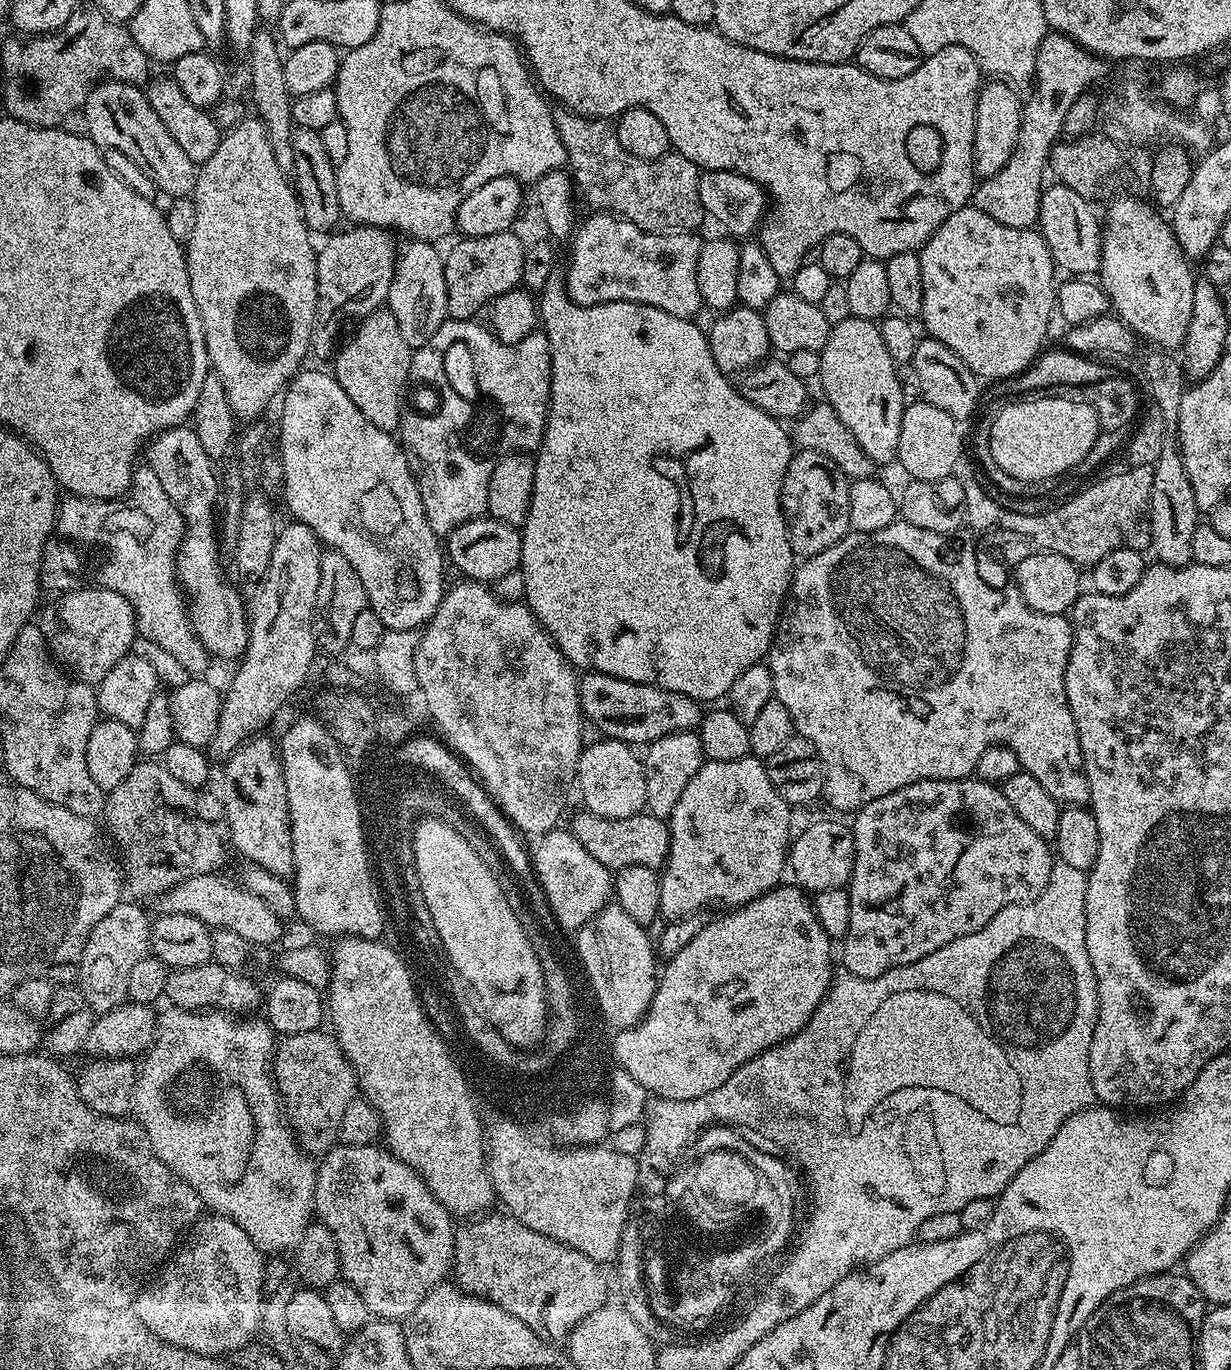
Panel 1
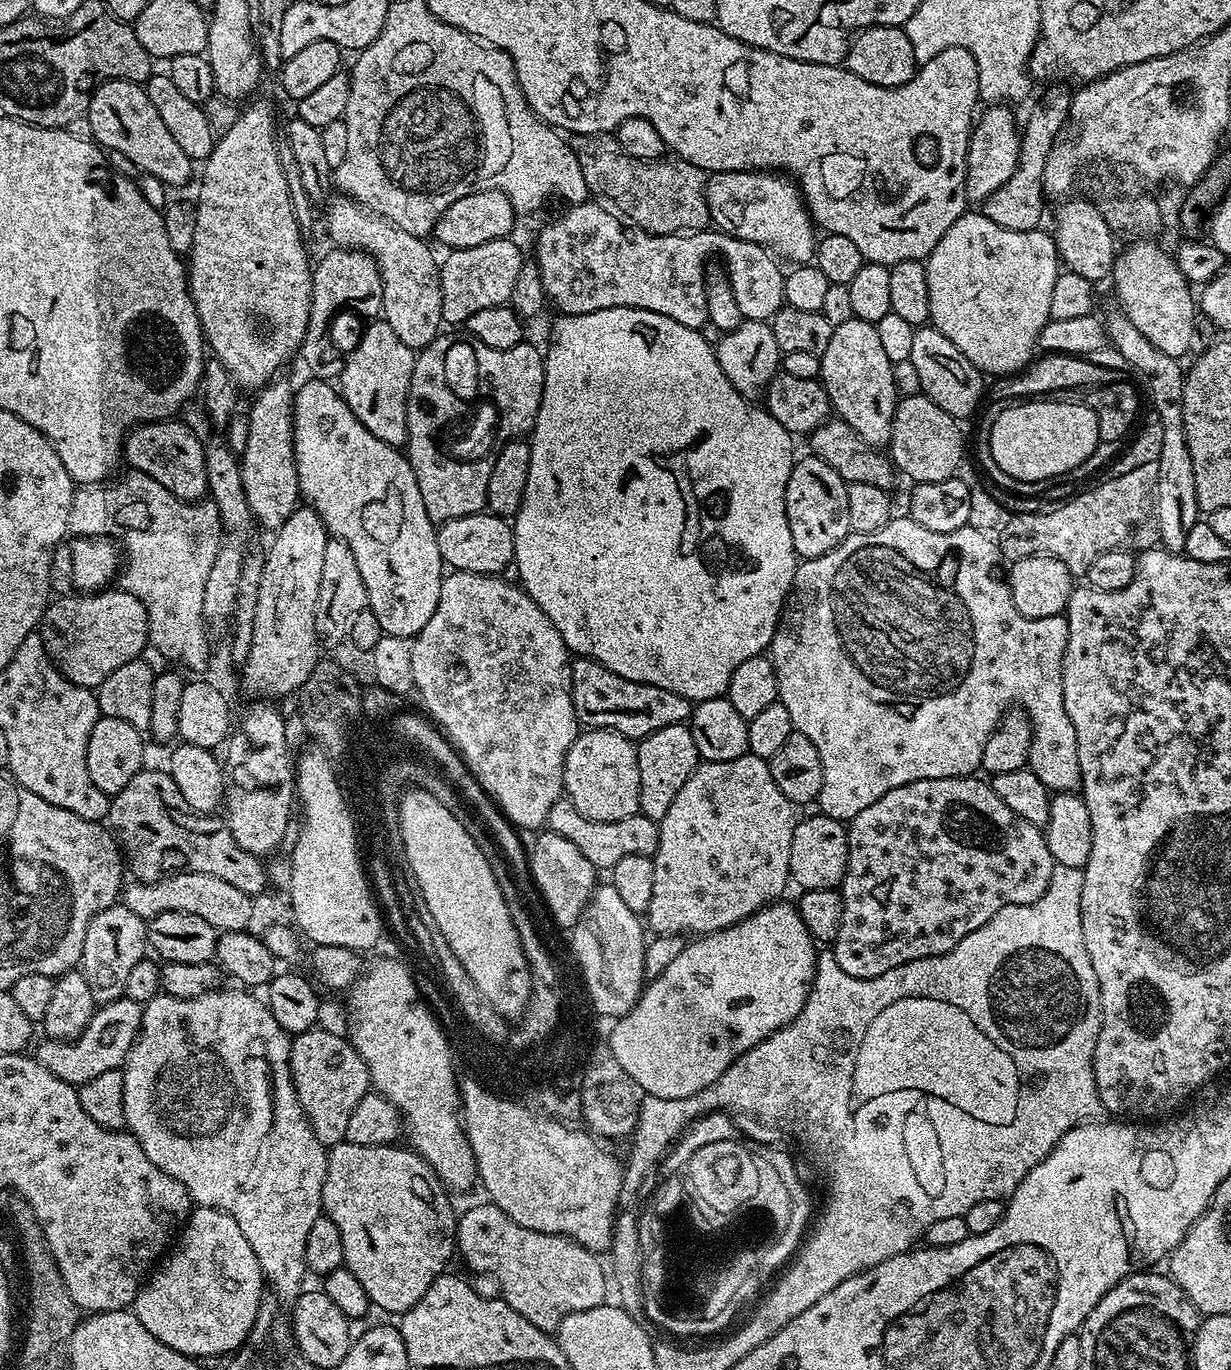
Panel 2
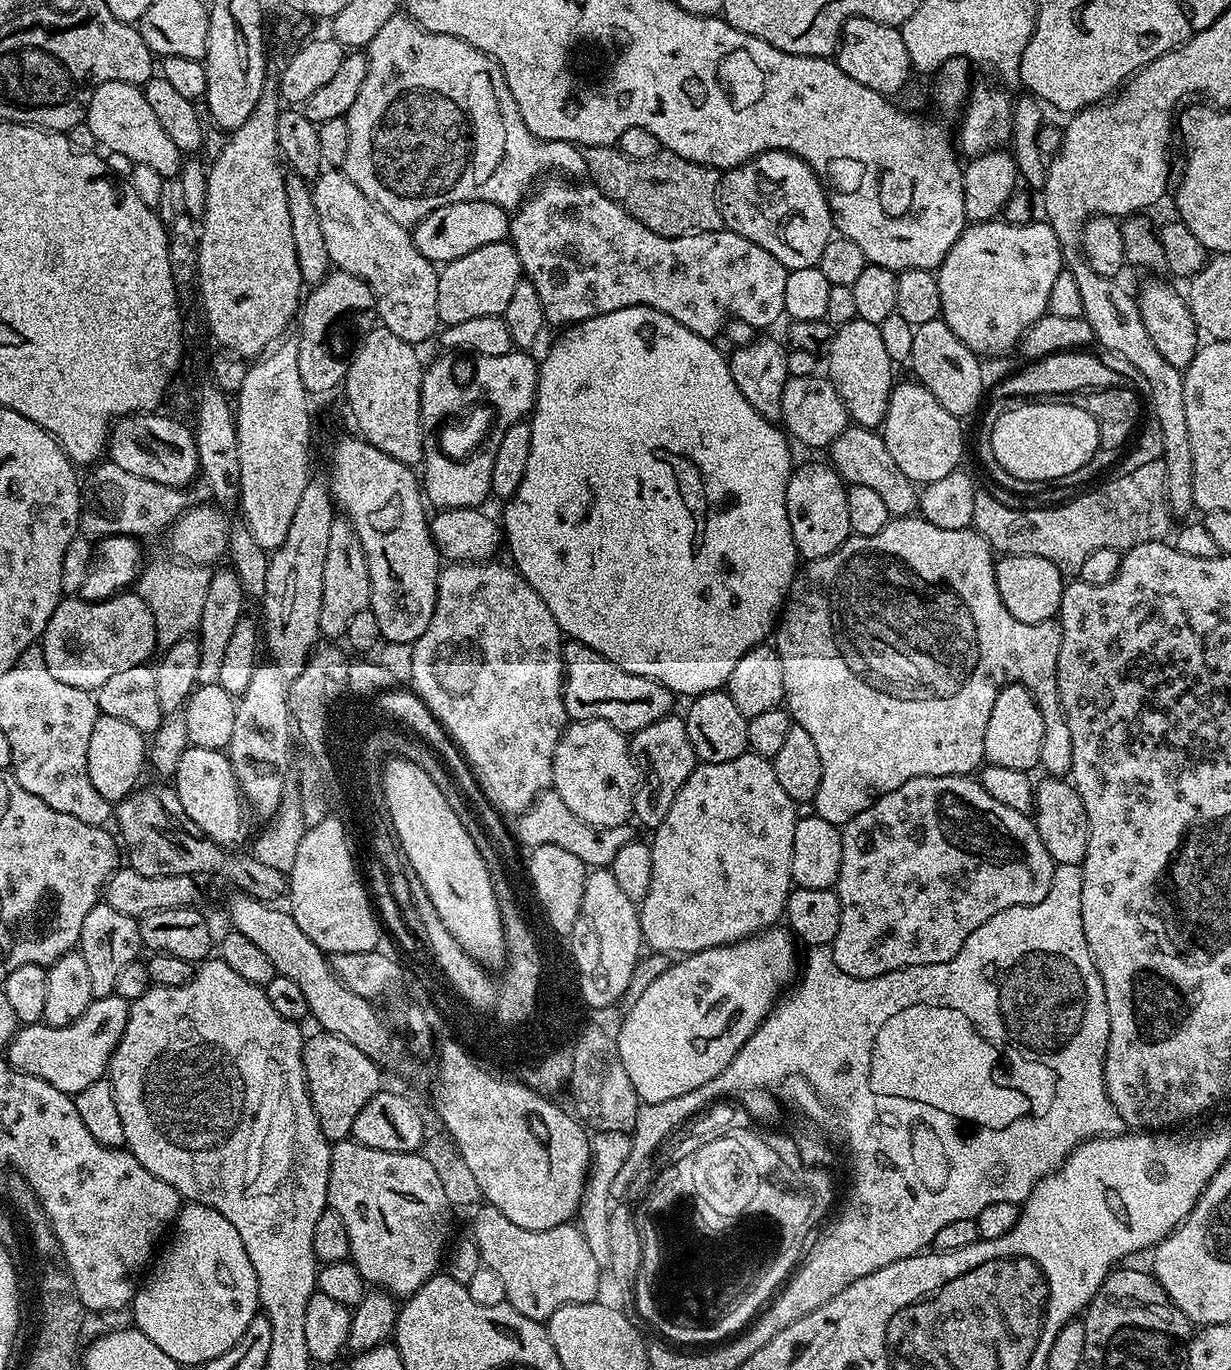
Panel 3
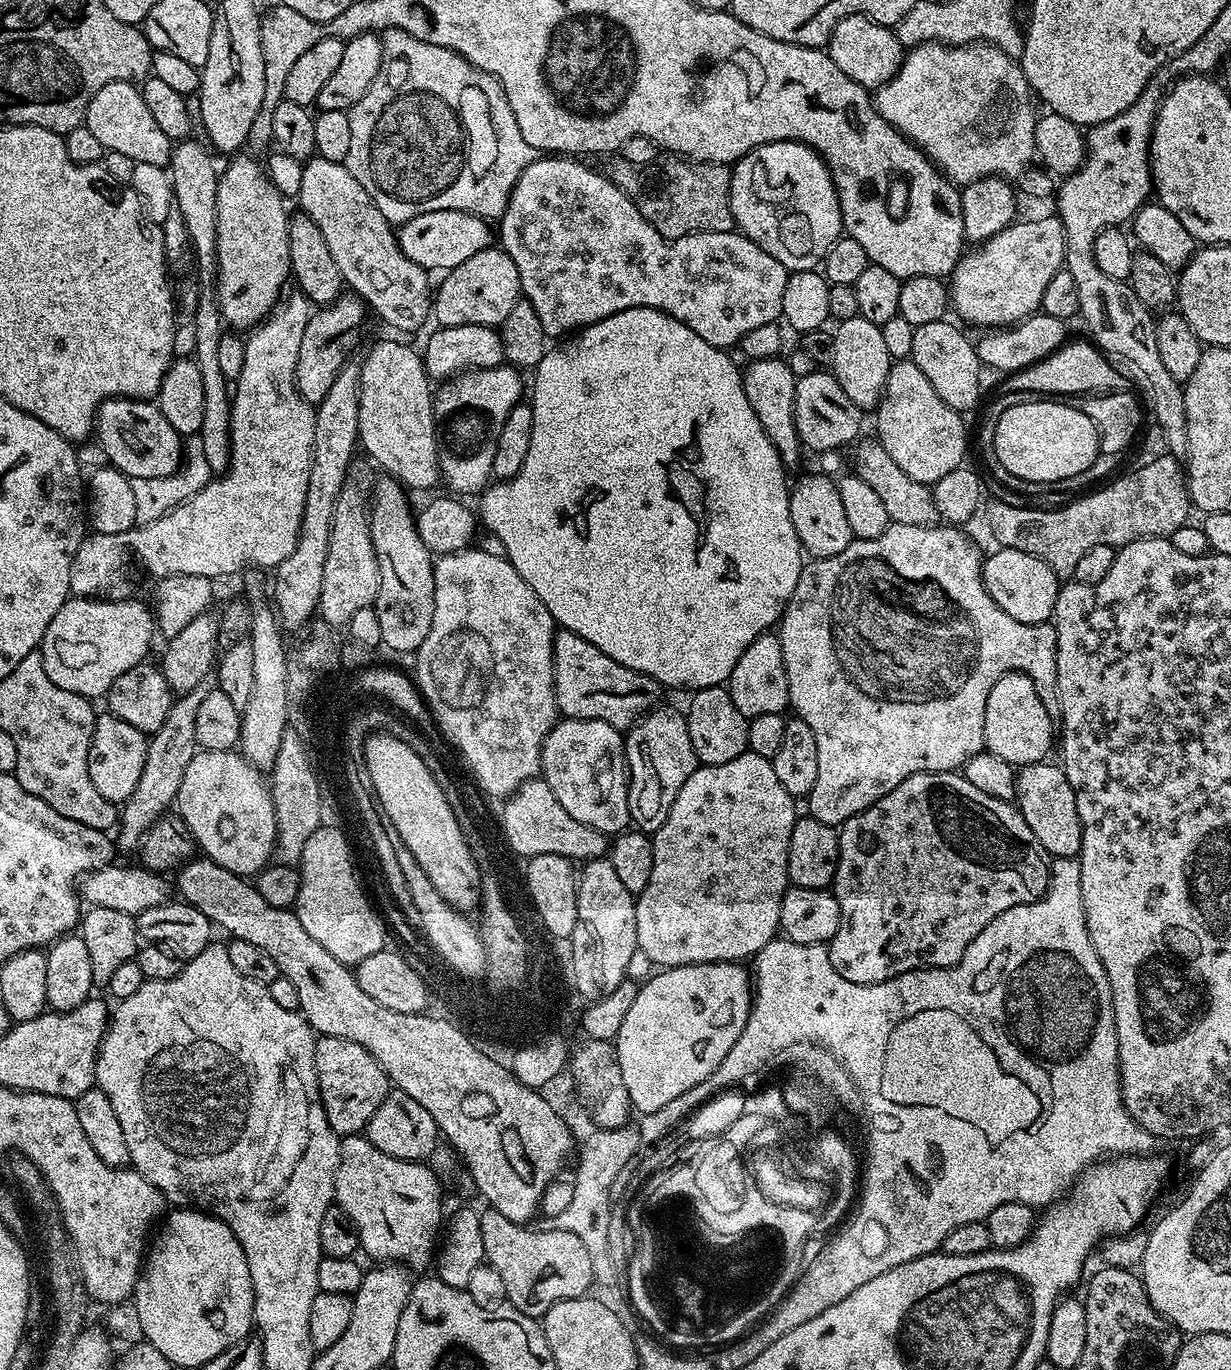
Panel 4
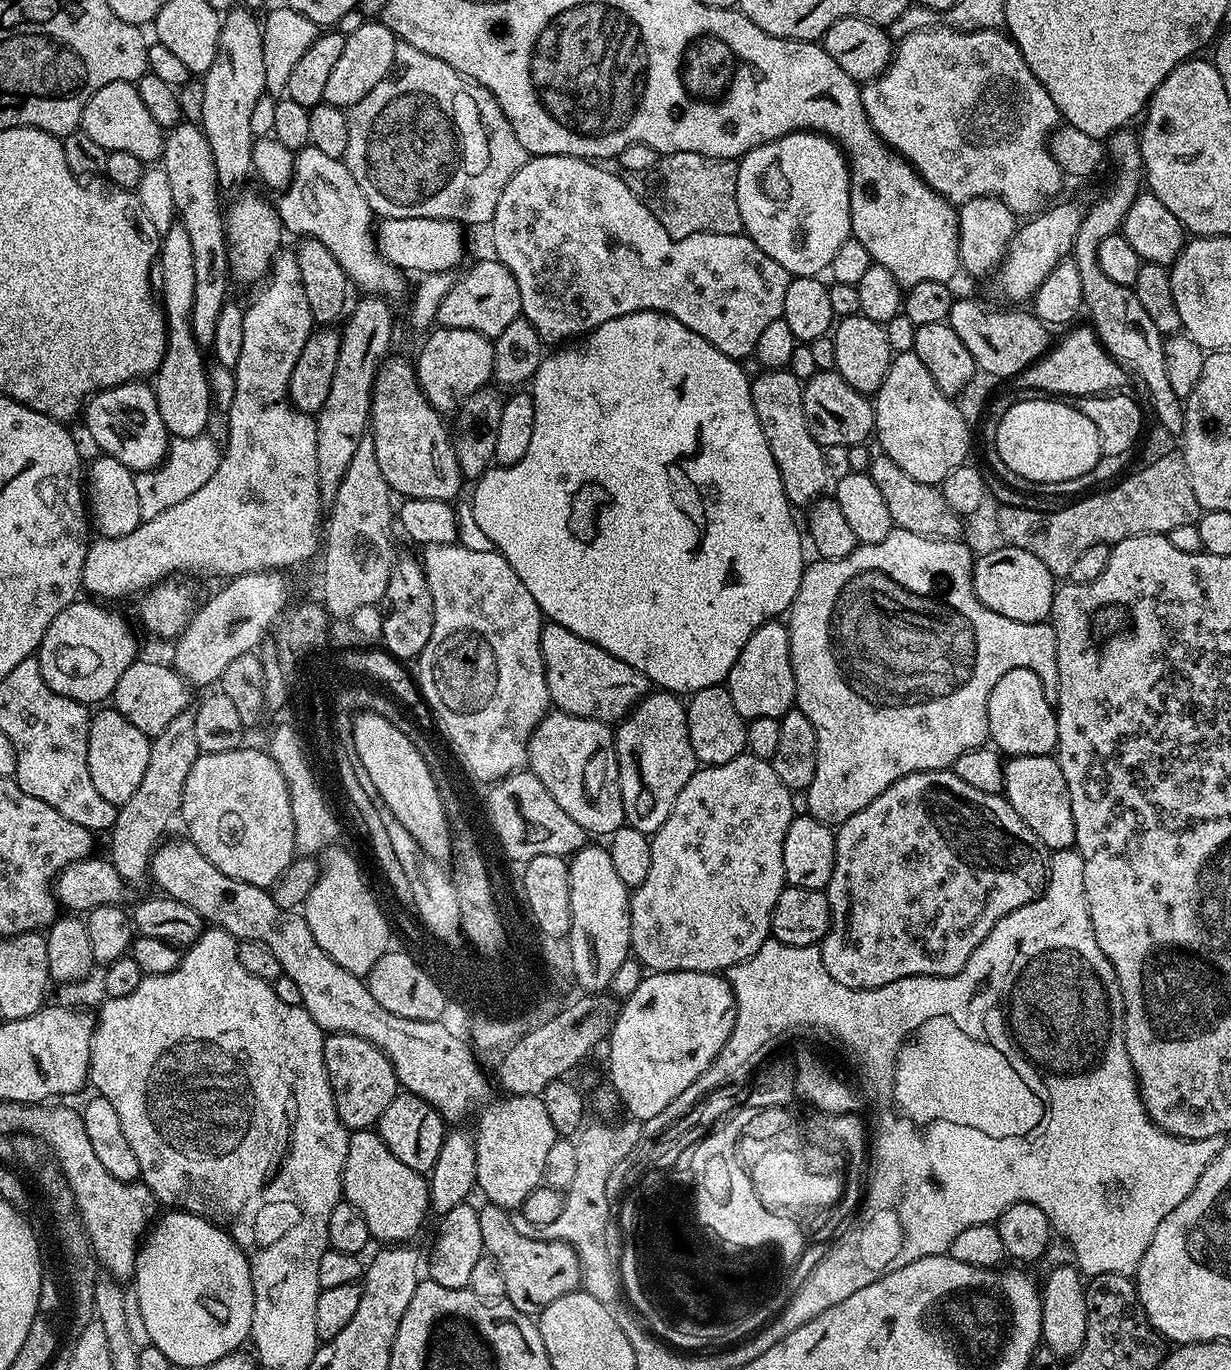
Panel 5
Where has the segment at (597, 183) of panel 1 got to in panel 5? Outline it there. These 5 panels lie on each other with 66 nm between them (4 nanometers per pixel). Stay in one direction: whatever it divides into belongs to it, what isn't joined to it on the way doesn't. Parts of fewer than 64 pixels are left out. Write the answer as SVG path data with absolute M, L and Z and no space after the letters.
M670 152L661 155L650 170L629 172L626 179L632 193L675 240L703 232L739 236L744 232L742 214L738 214L739 169L736 160L719 160L693 152Z

